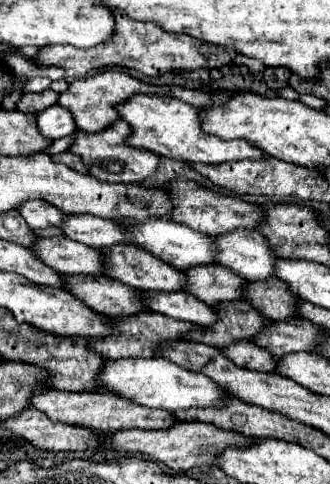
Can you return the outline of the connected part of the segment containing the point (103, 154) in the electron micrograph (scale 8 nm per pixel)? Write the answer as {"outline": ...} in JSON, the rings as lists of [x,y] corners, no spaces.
{"outline":[[[120,119],[112,127],[100,133],[76,131],[76,139],[70,149],[82,157],[82,161],[90,169],[90,175],[94,175],[96,179],[110,181],[110,183],[140,183],[156,173],[160,157],[154,155],[152,151],[142,151],[142,149],[126,145],[126,139],[130,135],[132,135],[132,127]]]}

